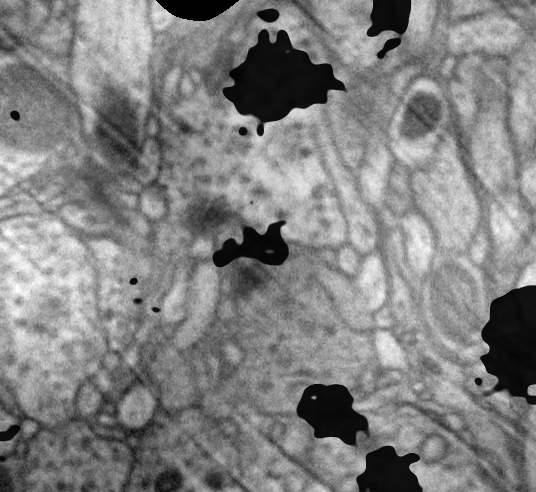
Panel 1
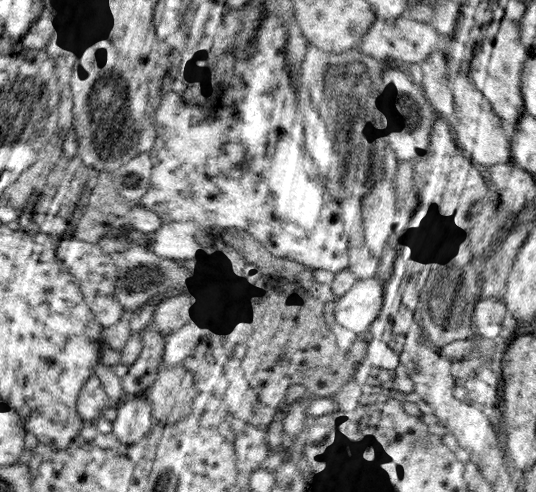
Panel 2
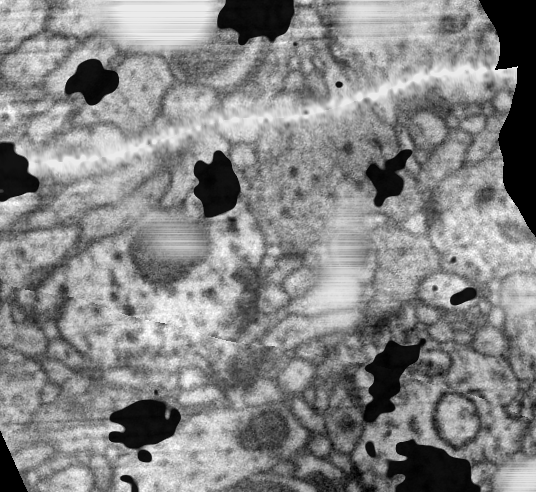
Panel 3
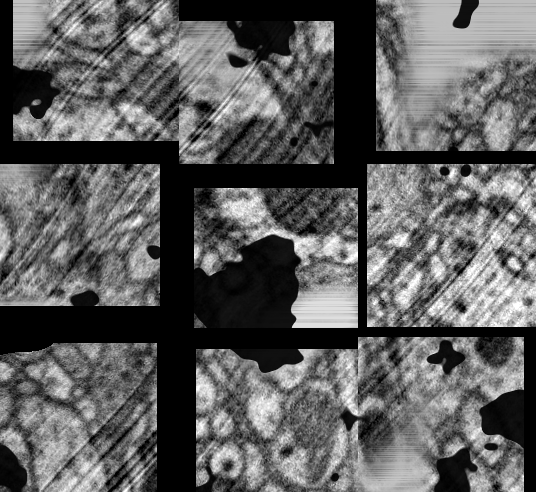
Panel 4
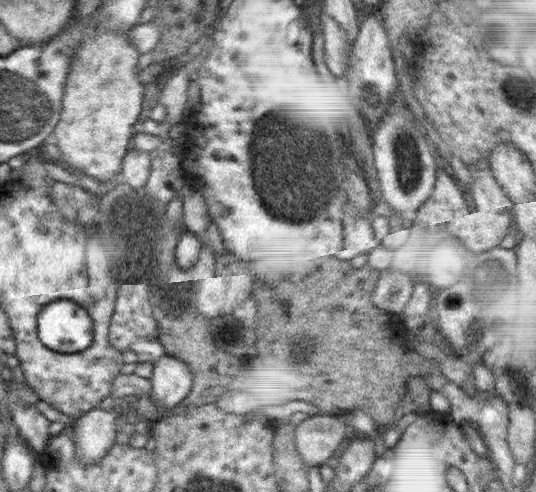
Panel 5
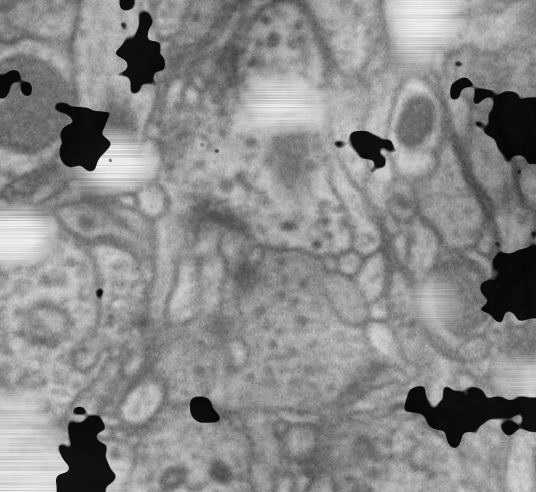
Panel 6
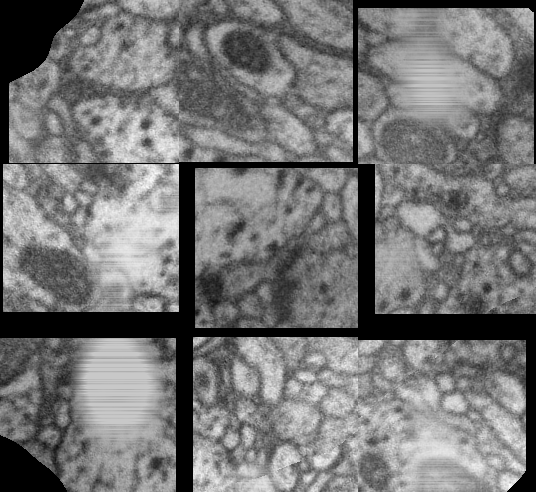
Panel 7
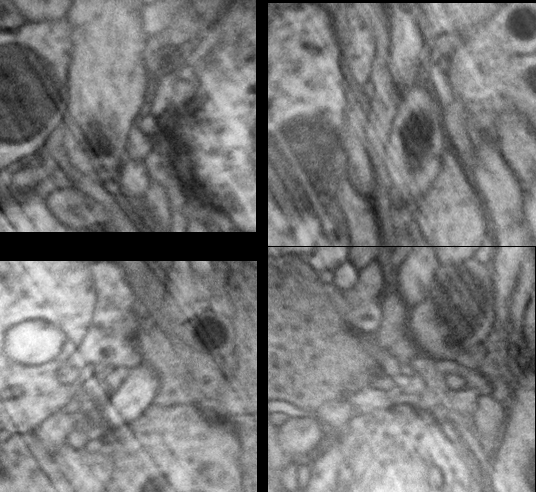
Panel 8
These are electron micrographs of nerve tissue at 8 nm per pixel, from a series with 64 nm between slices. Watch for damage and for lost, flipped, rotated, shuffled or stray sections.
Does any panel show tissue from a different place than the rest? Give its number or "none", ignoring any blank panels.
none

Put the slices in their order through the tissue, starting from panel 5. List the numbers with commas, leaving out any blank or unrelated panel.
5, 4, 8, 3, 6, 1, 7, 2

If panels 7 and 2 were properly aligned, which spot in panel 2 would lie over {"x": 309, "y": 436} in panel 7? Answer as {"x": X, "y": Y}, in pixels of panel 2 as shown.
{"x": 170, "y": 412}

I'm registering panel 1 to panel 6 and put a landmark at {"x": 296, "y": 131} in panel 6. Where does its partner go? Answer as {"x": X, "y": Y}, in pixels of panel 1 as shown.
{"x": 293, "y": 122}

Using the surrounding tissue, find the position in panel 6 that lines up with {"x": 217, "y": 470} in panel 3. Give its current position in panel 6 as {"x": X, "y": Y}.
{"x": 97, "y": 85}

